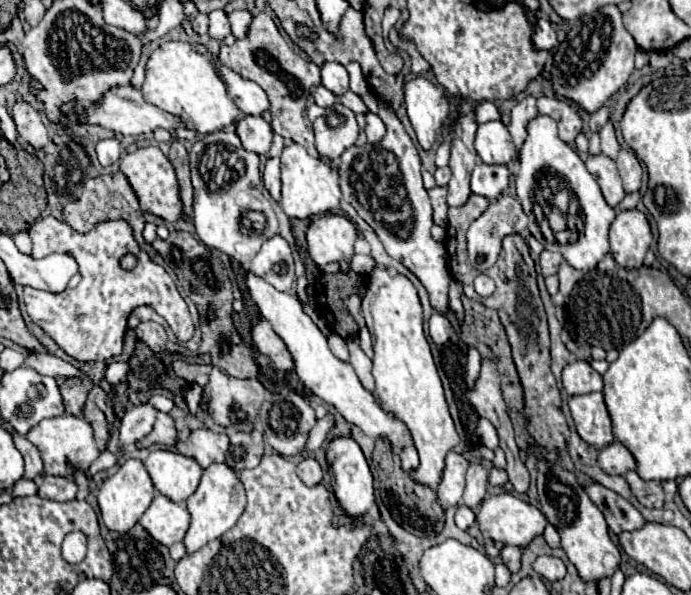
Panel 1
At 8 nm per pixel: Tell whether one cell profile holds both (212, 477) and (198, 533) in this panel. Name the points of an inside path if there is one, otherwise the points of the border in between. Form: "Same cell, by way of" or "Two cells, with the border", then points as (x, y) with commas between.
Same cell, by way of (218, 488)

